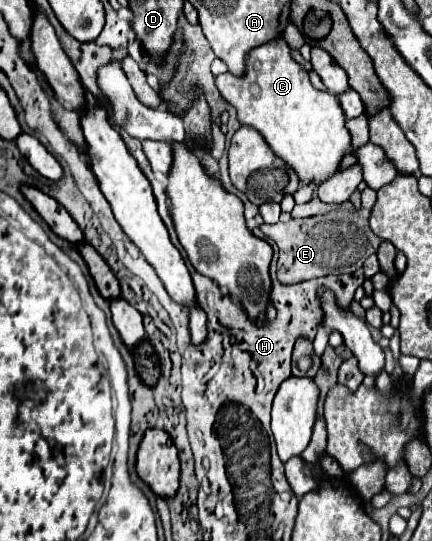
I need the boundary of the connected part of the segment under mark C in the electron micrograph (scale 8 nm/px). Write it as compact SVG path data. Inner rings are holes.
M283 37L255 47L255 51L247 55L247 69L243 75L217 75L215 83L223 99L235 107L237 119L263 133L265 141L275 151L275 155L281 157L289 167L293 167L303 183L323 183L329 175L337 171L341 157L345 155L345 149L351 145L351 135L345 127L343 109L335 95L331 95L329 91L319 91L311 85L307 71L291 59L291 49Z

